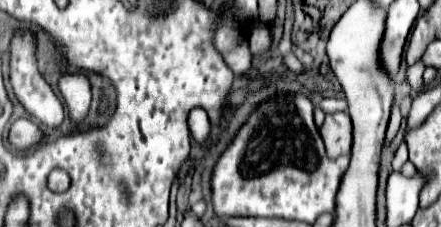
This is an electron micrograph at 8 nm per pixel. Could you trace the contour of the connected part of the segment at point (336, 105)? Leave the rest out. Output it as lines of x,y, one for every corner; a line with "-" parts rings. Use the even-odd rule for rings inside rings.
325,97
319,103
319,109
325,113
335,113
335,111
347,111
347,103
341,97

